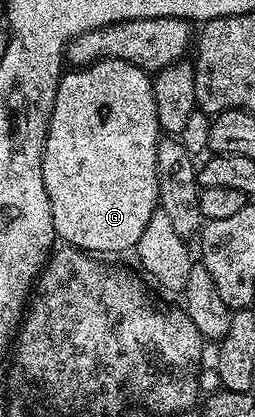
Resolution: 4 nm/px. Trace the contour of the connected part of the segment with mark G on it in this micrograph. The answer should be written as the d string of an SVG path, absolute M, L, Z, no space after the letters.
M103 58L89 66L72 68L61 77L60 87L56 89L54 100L54 112L50 116L48 135L44 141L44 159L42 160L42 180L46 184L46 196L50 200L50 212L54 216L54 228L56 237L61 243L69 247L91 252L96 256L108 256L115 250L131 251L146 229L150 216L158 209L160 197L158 196L158 164L156 163L156 149L162 137L162 131L158 124L158 108L154 108L154 92L152 91L152 78L149 71L140 66L130 64L126 60L117 58Z

